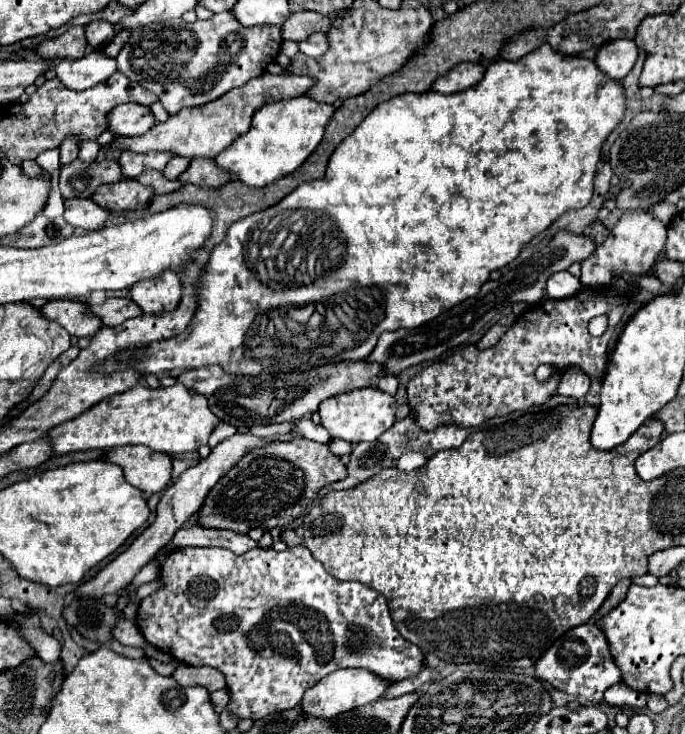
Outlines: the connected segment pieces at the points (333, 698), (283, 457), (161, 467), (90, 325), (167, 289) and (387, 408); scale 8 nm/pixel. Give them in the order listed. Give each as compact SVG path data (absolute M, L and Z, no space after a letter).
M343 668L343 670L331 672L329 676L325 676L325 680L319 680L313 688L309 688L301 700L301 706L311 716L331 718L341 712L349 712L353 708L379 700L389 686L391 684L385 684L385 680L377 680L377 676L373 676L371 672L365 672L363 668Z
M295 438L291 442L271 442L265 444L263 448L249 450L205 496L199 516L197 516L197 526L203 528L215 528L215 530L233 530L239 534L249 534L253 528L273 528L273 526L289 526L293 524L305 508L315 500L317 492L337 480L343 480L347 476L347 468L337 458L331 454L327 444L317 444L313 440L305 438Z
M145 446L113 448L107 452L105 460L121 466L125 480L145 494L165 490L171 480L171 458Z
M49 300L41 312L49 316L51 320L59 322L69 334L81 338L81 336L93 336L101 328L101 320L89 312L89 306L79 300Z
M165 270L157 280L141 280L141 284L133 284L131 298L145 314L171 312L181 300L181 280L175 270Z
M361 388L353 392L345 392L341 396L333 396L323 400L319 406L321 426L331 434L331 438L341 438L345 442L375 442L381 434L385 434L395 424L397 402L393 396L377 390L377 388Z

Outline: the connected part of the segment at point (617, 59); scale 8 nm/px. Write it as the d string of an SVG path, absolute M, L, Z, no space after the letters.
M613 40L601 46L595 62L605 74L613 76L615 80L623 80L635 66L637 56L639 50L633 40Z

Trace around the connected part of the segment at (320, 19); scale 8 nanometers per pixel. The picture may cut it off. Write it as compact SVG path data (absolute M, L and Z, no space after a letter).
M297 12L287 18L287 22L281 26L283 30L283 40L307 40L315 32L327 34L329 28L333 26L333 20L337 20L341 12L335 12L333 16L321 16L317 12Z

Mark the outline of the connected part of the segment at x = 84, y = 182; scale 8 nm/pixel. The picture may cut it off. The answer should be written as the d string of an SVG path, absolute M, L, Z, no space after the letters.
M73 160L71 164L61 168L59 188L63 198L91 198L97 186L113 184L119 180L123 180L123 176L117 160Z

